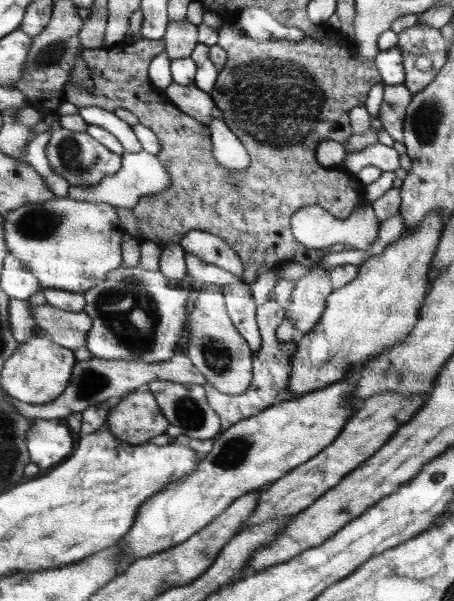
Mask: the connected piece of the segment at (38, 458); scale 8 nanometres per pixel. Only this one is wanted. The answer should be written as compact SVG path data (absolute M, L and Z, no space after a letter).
M34 419L33 426L29 428L28 450L33 457L32 462L40 468L50 468L66 460L72 446L69 426L60 424L57 419Z

